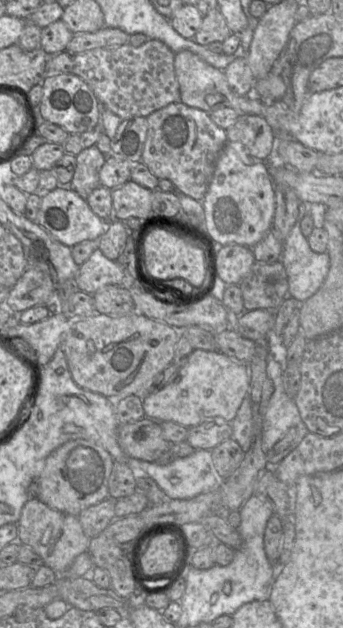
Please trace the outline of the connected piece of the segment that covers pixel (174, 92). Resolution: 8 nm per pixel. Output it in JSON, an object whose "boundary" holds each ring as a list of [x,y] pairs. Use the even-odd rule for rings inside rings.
{"boundary":[[[148,40],[138,47],[124,44],[97,48],[80,53],[50,55],[45,77],[56,74],[73,74],[92,89],[104,107],[122,119],[147,117],[151,113],[180,101],[180,89],[174,70],[175,53],[162,41]]]}

